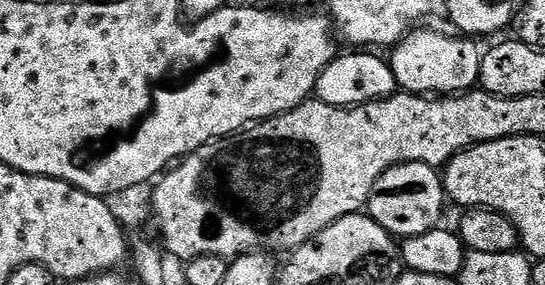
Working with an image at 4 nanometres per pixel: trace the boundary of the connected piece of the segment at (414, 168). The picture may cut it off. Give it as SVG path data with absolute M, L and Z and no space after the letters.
M400 161L391 166L375 183L369 192L368 216L379 227L383 227L395 239L423 235L442 224L441 212L447 206L447 194L443 177L434 166L414 161Z

